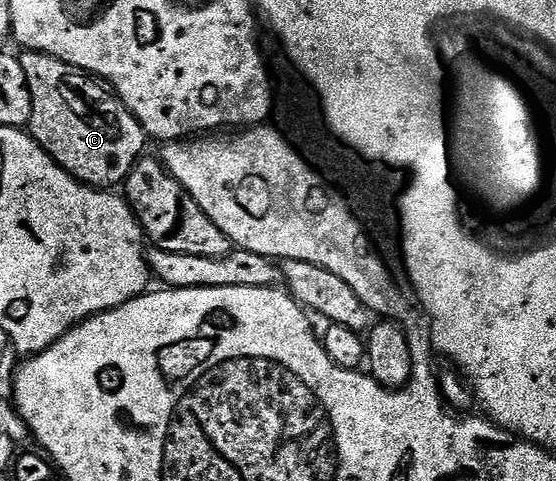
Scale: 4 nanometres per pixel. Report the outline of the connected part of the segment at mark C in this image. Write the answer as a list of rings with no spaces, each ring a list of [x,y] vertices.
[[[33,51],[23,52],[21,58],[24,75],[28,79],[28,91],[32,95],[32,119],[28,132],[34,142],[65,173],[72,174],[83,185],[107,191],[121,186],[136,162],[147,152],[148,138],[141,123],[135,119],[134,112],[123,101],[118,100],[105,84],[99,83],[91,74],[74,65],[64,63],[47,53]]]

